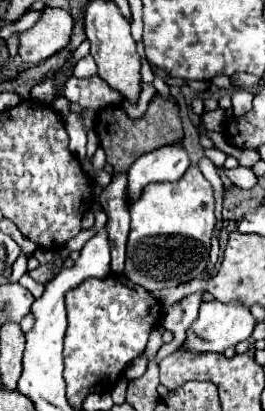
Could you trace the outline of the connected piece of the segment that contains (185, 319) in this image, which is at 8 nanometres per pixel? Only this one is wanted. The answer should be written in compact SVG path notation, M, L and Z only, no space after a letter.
M195 293L195 295L187 295L185 299L181 299L179 303L171 305L171 307L163 307L161 325L165 329L173 331L175 339L159 349L155 358L157 364L181 346L189 325L197 319L199 305L201 305L201 293Z

